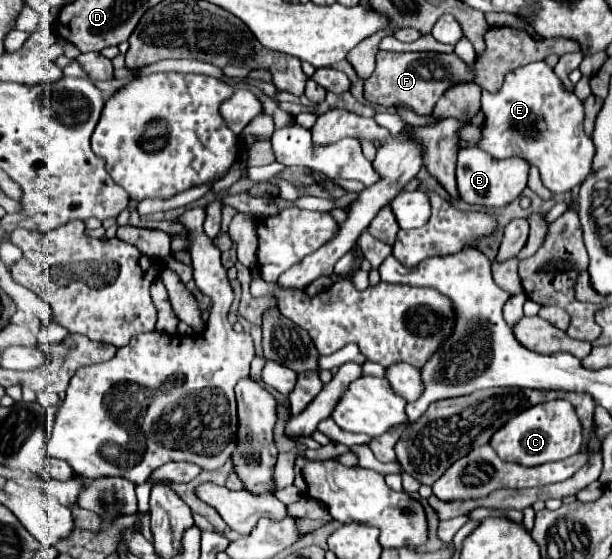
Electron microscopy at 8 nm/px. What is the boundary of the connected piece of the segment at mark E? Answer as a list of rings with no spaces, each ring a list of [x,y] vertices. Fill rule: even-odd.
[[[534,61],[510,71],[500,93],[482,91],[482,113],[484,123],[480,139],[476,143],[458,141],[458,147],[476,145],[498,159],[522,157],[538,167],[544,187],[554,195],[572,191],[592,175],[596,147],[584,131],[582,101],[564,89],[554,69],[544,61]]]

